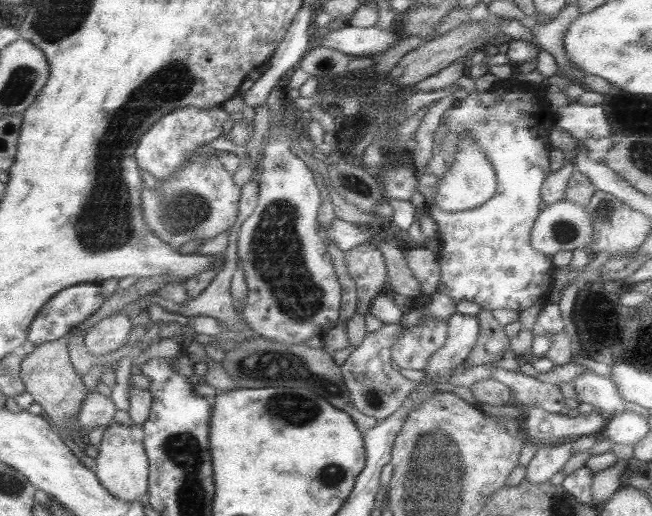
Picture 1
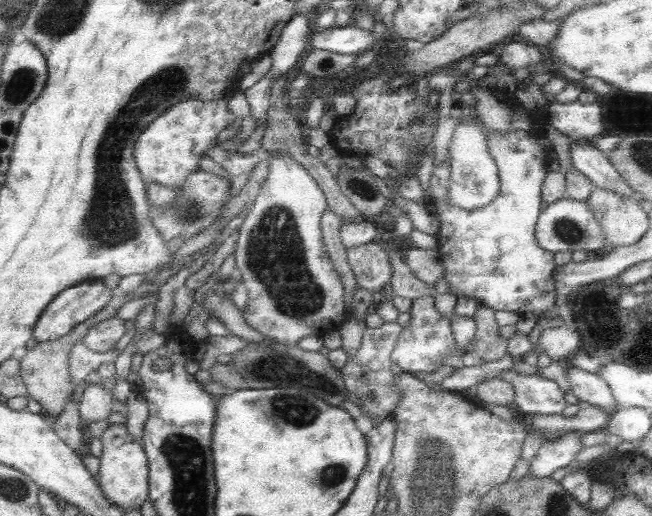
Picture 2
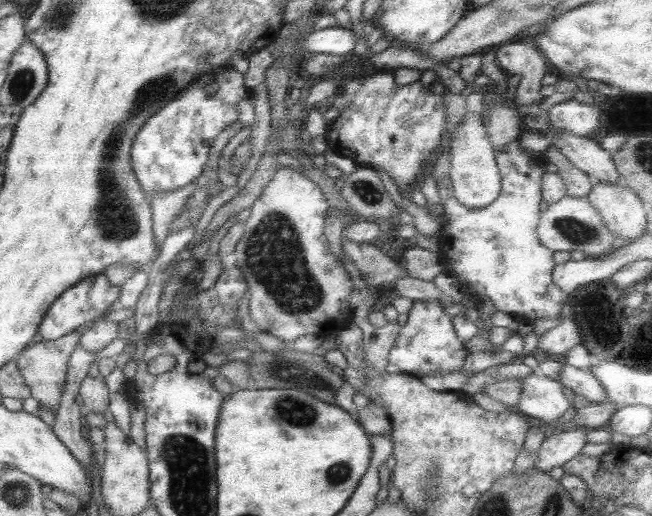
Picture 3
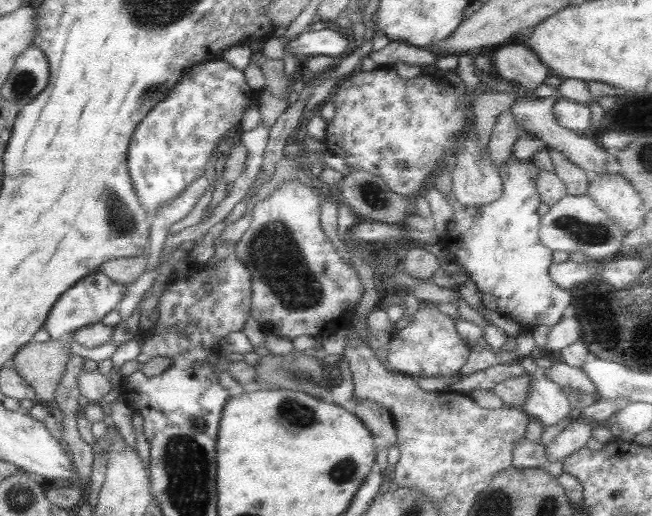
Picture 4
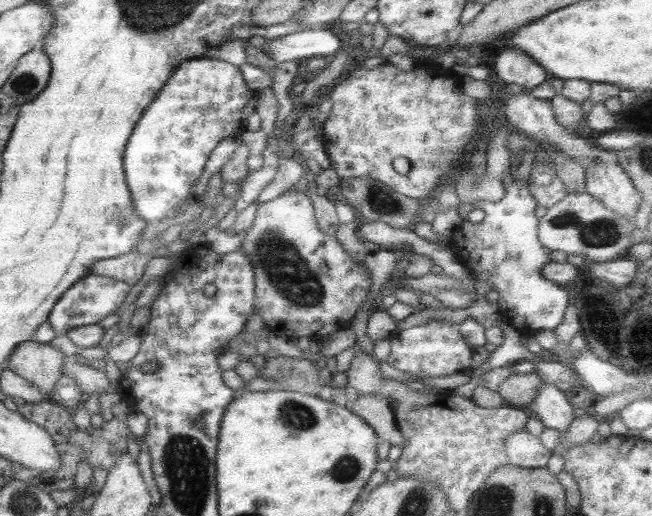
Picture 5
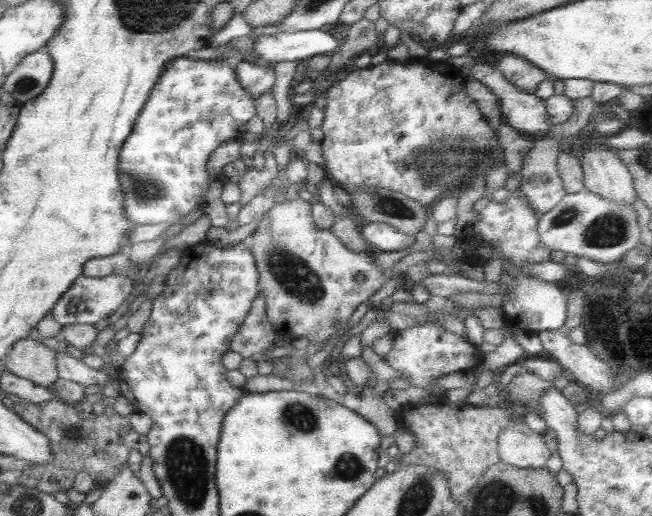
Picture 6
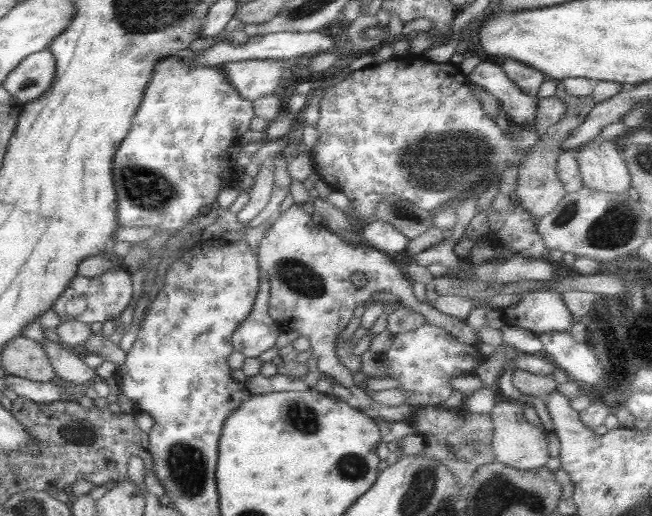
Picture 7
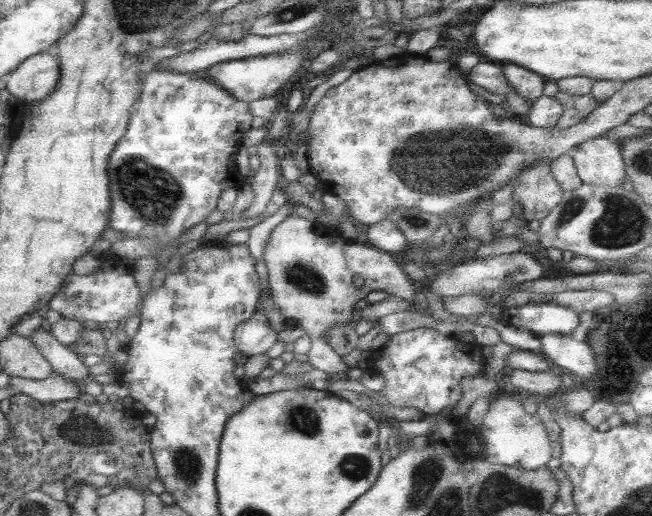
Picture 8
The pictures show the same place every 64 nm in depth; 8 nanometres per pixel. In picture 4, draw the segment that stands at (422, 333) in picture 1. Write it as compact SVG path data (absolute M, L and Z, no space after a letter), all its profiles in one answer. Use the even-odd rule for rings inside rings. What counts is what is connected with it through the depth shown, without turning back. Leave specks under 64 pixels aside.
M424 303L414 314L412 322L396 331L387 348L388 364L400 374L410 377L452 377L457 375L469 357L471 348L460 337L456 320L442 314L435 305Z

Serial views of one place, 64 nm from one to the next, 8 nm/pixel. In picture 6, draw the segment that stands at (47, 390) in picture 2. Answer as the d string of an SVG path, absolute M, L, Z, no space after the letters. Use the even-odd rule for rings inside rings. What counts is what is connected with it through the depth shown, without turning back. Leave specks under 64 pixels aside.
M28 337L11 345L1 360L6 372L50 389L59 379L57 352Z

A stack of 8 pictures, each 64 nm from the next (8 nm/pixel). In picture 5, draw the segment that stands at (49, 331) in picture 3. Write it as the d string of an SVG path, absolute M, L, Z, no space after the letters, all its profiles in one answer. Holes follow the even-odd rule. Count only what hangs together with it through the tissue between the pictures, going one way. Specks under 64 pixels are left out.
M90 274L76 282L53 306L48 322L52 325L58 337L67 335L70 329L82 326L99 324L103 319L112 314L124 300L131 287L123 281L107 279L96 274Z

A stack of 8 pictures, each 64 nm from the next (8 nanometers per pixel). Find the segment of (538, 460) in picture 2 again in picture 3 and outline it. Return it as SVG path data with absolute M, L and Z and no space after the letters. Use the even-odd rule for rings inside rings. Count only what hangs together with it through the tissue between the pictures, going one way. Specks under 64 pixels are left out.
M565 427L546 437L537 452L535 469L549 473L552 468L564 466L572 458L581 456L588 432L585 428Z

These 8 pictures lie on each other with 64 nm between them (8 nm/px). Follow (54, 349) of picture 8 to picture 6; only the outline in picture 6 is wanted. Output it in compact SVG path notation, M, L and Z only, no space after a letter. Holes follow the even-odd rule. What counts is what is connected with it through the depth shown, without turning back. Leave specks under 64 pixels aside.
M57 352L57 371L63 379L80 384L84 389L88 386L104 387L109 375L103 371L89 367L83 360L76 359L70 354Z

